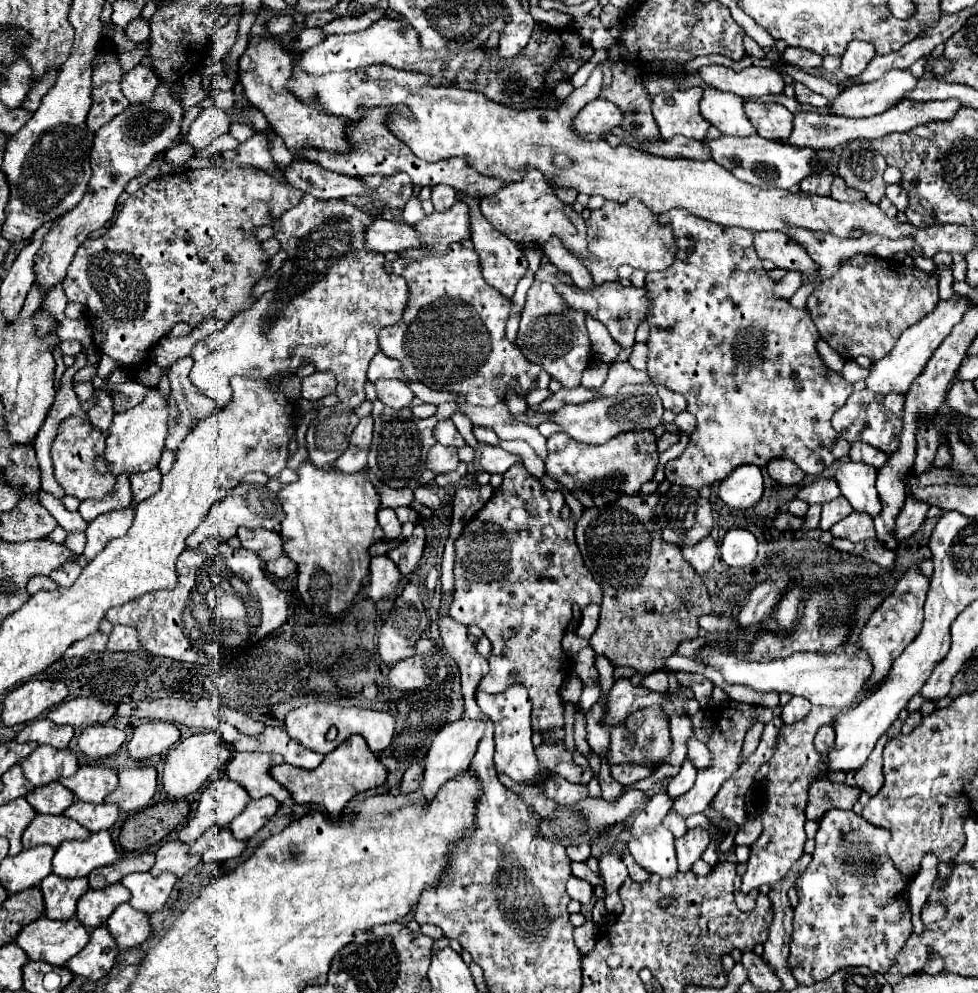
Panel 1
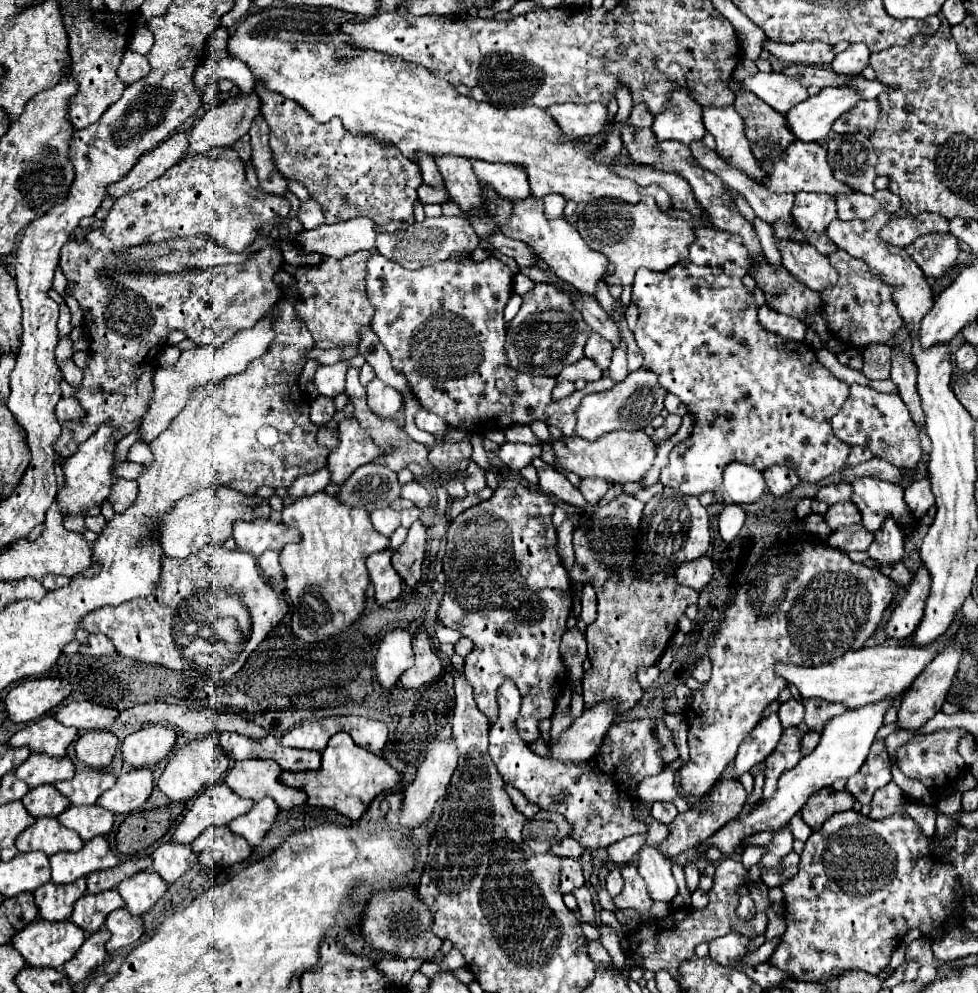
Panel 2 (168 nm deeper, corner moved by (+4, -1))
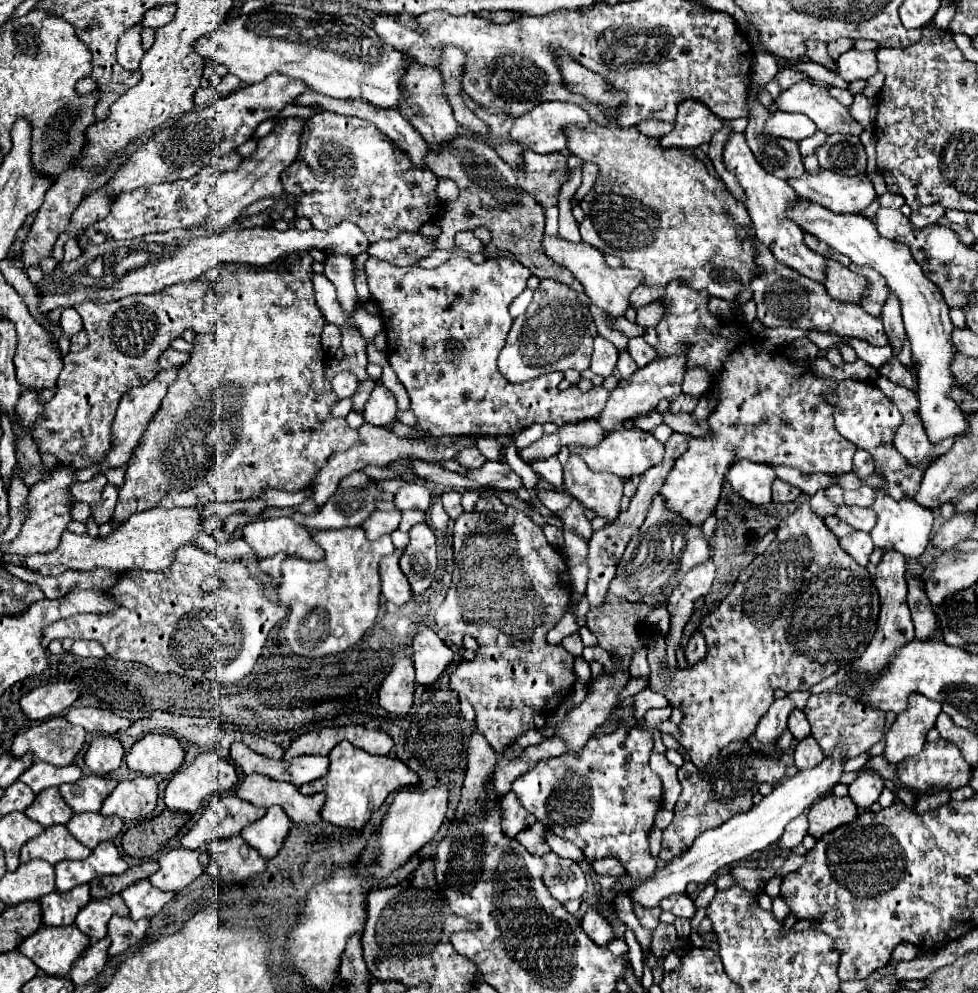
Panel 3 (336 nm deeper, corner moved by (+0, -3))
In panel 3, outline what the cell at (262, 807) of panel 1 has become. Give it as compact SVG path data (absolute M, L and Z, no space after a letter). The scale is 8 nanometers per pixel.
M271 806L267 808L267 814L263 818L255 820L253 824L241 830L241 838L247 840L259 854L263 854L265 858L271 858L281 848L289 832L289 826L291 826L291 820L283 812L283 808Z

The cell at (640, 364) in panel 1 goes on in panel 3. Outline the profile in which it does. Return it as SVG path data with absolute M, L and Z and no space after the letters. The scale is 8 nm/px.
M629 338L629 346L627 346L631 358L637 362L637 366L645 366L651 360L655 360L655 350L653 346L649 346L643 338Z

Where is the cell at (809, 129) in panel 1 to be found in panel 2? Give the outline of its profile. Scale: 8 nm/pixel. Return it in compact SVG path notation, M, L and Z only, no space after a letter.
M879 100L859 102L859 106L855 106L855 110L849 110L847 114L837 118L837 122L833 124L833 132L837 132L837 134L861 132L861 134L871 136L879 122L879 114L881 114Z

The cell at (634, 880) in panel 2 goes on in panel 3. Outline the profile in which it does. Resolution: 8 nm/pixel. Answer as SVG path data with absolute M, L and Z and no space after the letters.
M633 904L633 910L645 928L651 931L655 930L655 926L659 924L659 914L661 914L659 906L657 908L645 908L641 904Z

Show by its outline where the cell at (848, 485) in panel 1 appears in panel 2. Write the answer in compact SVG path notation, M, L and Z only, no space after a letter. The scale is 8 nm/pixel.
M861 478L851 482L851 486L859 500L857 508L863 514L863 526L869 532L877 532L887 518L901 522L907 534L917 526L917 520L911 518L911 510L907 510L901 486L875 478Z

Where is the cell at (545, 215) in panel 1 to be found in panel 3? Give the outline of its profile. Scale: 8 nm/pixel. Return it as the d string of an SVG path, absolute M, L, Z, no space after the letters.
M543 236L543 250L545 254L555 260L555 264L561 264L563 268L571 270L571 274L575 276L575 280L581 282L585 294L591 298L591 302L599 308L603 308L607 314L611 316L623 316L625 310L629 308L629 294L633 288L637 288L643 282L643 274L639 270L631 270L631 268L611 268L605 262L605 254L599 252L597 248L591 248L585 242L569 242L565 238L557 236Z

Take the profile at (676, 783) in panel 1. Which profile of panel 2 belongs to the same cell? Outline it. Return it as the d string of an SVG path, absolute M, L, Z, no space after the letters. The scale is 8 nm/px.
M653 802L651 814L655 816L655 820L659 820L659 822L663 822L663 824L669 824L669 822L677 816L677 808L673 808L673 806L663 806L661 802Z

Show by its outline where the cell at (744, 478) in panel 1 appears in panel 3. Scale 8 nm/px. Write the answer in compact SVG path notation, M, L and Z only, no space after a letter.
M749 460L735 462L727 472L727 482L731 484L731 488L755 506L771 502L773 480L775 470L771 466L761 466Z

